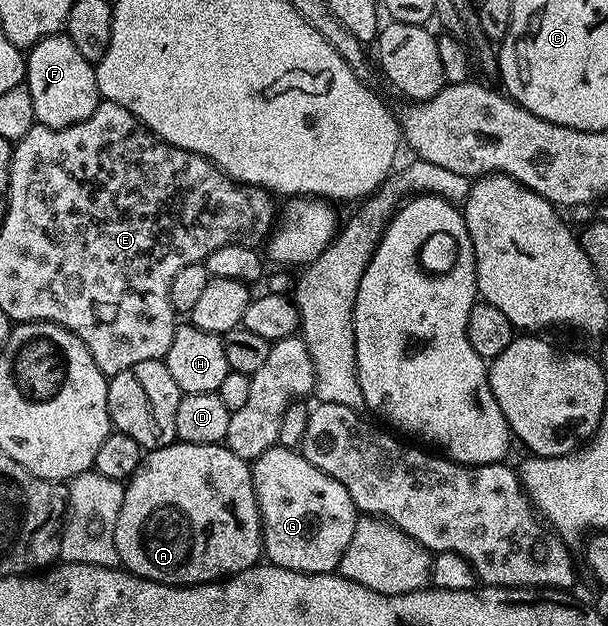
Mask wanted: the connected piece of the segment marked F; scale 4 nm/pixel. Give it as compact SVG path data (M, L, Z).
M67 35L45 37L38 45L28 50L27 88L31 95L31 103L35 107L36 124L46 125L52 129L67 129L87 120L97 110L102 100L101 93L97 89L97 70L94 62L83 59L83 55L79 55L79 47L75 47L75 43L71 43Z

